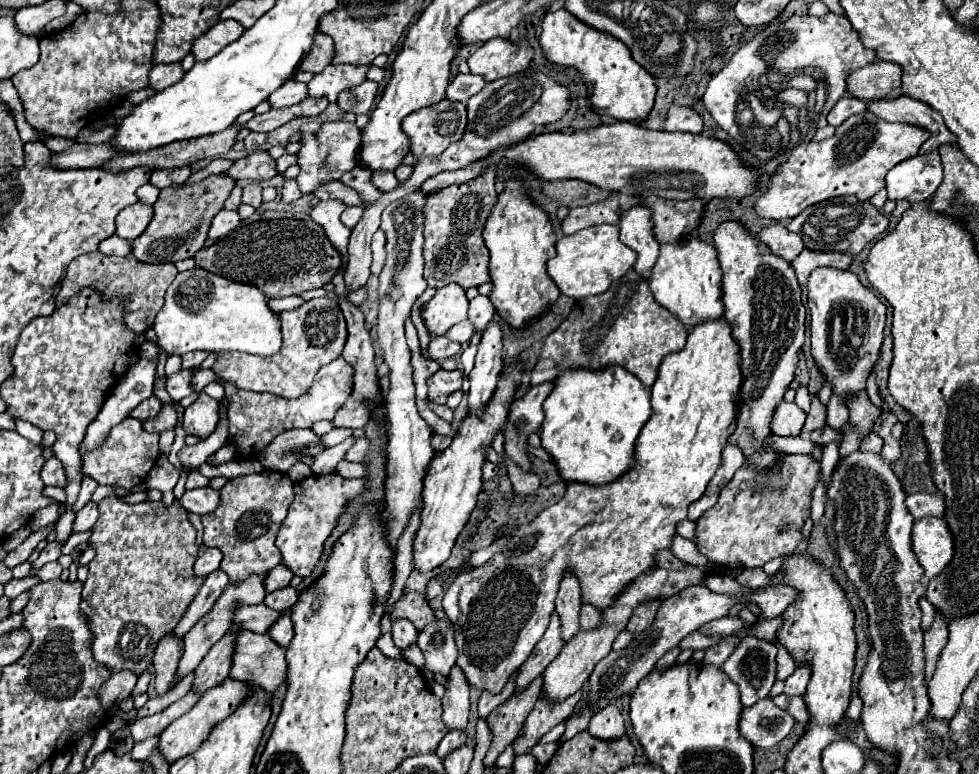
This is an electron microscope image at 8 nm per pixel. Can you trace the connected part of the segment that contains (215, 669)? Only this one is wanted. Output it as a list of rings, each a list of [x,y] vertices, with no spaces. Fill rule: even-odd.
[[[236,624],[230,628],[230,632],[218,640],[208,656],[200,662],[200,666],[194,670],[194,682],[192,682],[192,690],[200,696],[208,690],[214,688],[218,684],[222,684],[228,678],[230,666],[232,666],[232,652],[234,652],[234,632],[236,632]]]

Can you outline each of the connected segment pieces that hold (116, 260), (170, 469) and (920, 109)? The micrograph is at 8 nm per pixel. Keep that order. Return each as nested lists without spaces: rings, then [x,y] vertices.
[[[92,252],[78,256],[70,262],[66,268],[66,274],[62,278],[60,292],[56,296],[56,308],[66,304],[72,296],[76,296],[84,288],[92,288],[100,292],[106,300],[110,298],[124,298],[126,300],[126,314],[124,314],[124,326],[136,334],[144,334],[156,316],[156,312],[164,306],[164,292],[176,278],[178,270],[174,264],[142,264],[132,254],[120,258],[120,256],[106,256],[102,252]]]
[[[164,460],[164,462],[156,462],[156,466],[152,468],[152,472],[150,472],[150,476],[144,480],[144,484],[146,484],[148,490],[152,490],[152,488],[162,490],[162,492],[164,492],[162,504],[168,508],[168,506],[172,506],[172,502],[174,502],[172,488],[176,486],[178,478],[180,478],[180,470],[174,468],[168,460]]]
[[[890,96],[878,102],[874,100],[868,104],[868,110],[886,122],[902,122],[930,132],[930,138],[920,146],[918,154],[934,152],[944,144],[956,144],[956,136],[946,128],[942,116],[928,104],[916,102],[908,96]]]

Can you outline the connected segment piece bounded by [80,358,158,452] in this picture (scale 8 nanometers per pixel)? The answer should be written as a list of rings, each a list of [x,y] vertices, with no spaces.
[[[158,358],[140,360],[124,374],[120,384],[116,384],[112,394],[106,398],[98,418],[88,426],[86,438],[80,444],[80,452],[88,452],[88,448],[98,448],[104,442],[108,428],[120,424],[120,420],[124,420],[134,406],[152,396],[156,366]]]

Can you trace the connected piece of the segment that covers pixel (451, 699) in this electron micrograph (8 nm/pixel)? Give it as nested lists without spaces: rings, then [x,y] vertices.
[[[452,668],[446,680],[446,692],[442,696],[442,710],[444,710],[444,722],[450,730],[464,730],[468,722],[470,712],[470,700],[468,700],[470,686],[464,680],[464,672],[460,668]]]

